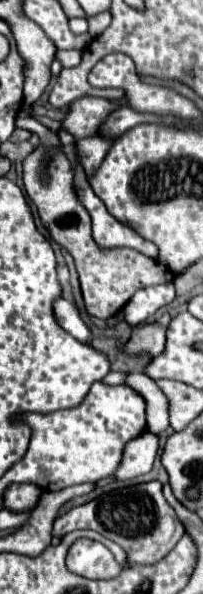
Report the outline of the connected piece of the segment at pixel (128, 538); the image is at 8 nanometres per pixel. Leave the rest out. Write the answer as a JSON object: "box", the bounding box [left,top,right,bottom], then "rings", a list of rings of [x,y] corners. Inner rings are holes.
{"box":[52,482,184,566],"rings":[[[146,482],[132,488],[122,488],[110,494],[104,494],[98,500],[92,500],[88,504],[76,506],[64,516],[56,518],[52,536],[62,538],[64,534],[80,528],[96,530],[102,536],[110,538],[112,542],[120,544],[128,556],[130,566],[160,562],[184,536],[182,522],[174,516],[174,510],[170,508],[170,504],[166,504],[160,482]]]}

